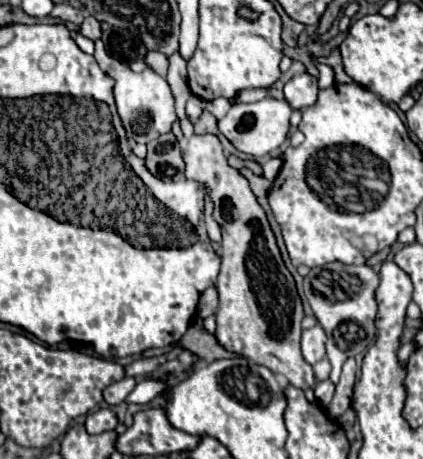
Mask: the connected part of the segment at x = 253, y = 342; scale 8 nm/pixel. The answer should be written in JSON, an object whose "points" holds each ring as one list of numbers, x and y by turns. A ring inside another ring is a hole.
{"points":[[192,135,184,149,184,175,208,189,214,205,212,217,222,229,222,269,218,275,220,307,216,311,216,337,228,351,240,353,250,361,284,375,298,389,316,389,312,365,300,353,302,301,284,261,266,213,258,205,248,181,228,165,216,135]]}

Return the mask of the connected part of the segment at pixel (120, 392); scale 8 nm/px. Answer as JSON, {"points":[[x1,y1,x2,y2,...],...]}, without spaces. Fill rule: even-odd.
{"points":[[124,377,124,379,112,383,112,385,108,385,108,387,104,389,104,401,106,401,108,405,122,403,122,401,128,397,128,393,132,393,134,387,136,387,136,379,134,379,134,377]]}

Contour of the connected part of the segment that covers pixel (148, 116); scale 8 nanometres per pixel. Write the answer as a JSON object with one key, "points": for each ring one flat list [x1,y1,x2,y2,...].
{"points":[[98,39,96,41,96,51,94,51,94,59,98,61,100,69,104,73,108,73,116,85,114,85,114,99,116,99,116,107,118,107,118,115,122,119,122,125,126,129,126,137,136,143,148,143,152,139,156,139,162,133,168,133,172,129,172,123,178,119,176,111,174,111,174,97,172,91,166,83,164,77,160,77,158,73,154,73,152,69,144,69,142,73,134,73,128,69,128,65,124,65,122,61,110,57,104,49,104,43]]}

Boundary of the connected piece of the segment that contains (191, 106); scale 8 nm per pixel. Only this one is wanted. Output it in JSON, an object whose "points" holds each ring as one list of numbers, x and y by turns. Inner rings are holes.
{"points":[[190,95,188,105,186,105,186,115,188,115,188,119,190,119,192,125,198,123,202,111,204,111,204,101,200,101,200,97,196,97,196,95]]}

